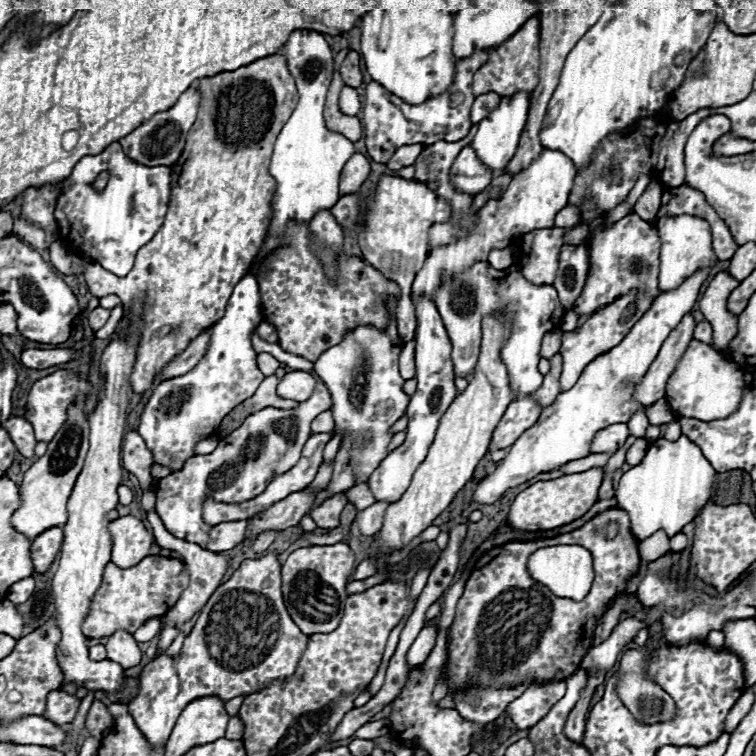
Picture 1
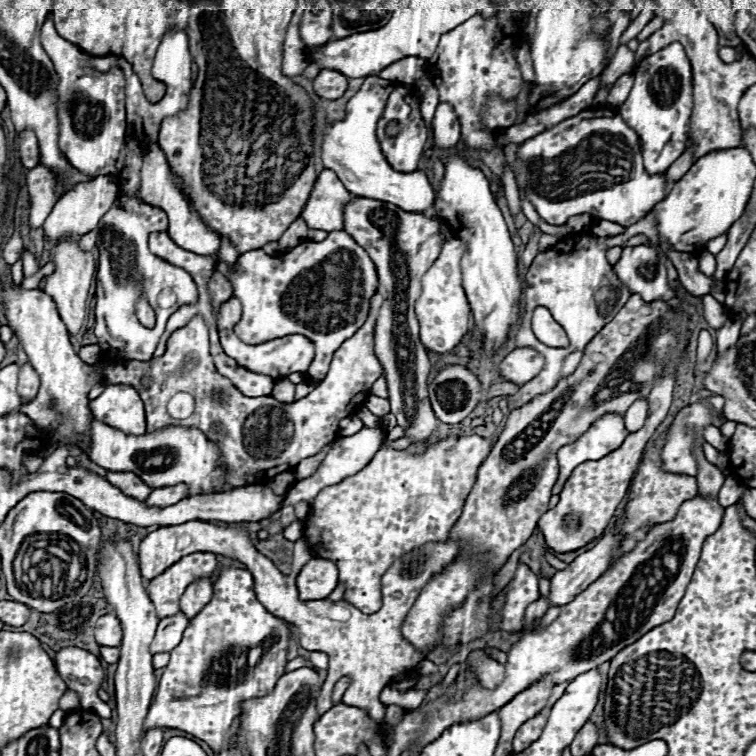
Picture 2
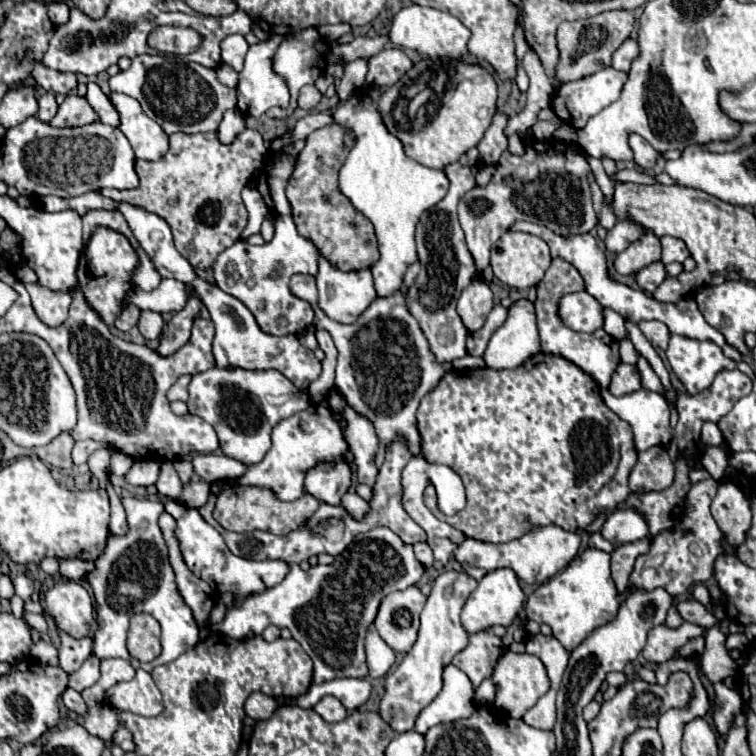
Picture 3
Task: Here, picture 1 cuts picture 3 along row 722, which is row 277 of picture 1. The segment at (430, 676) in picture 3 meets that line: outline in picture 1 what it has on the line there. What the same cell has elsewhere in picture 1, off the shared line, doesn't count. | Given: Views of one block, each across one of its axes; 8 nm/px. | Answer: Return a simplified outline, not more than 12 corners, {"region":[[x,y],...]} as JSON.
{"region":[[382,174],[362,214],[364,260],[410,294],[448,204]]}

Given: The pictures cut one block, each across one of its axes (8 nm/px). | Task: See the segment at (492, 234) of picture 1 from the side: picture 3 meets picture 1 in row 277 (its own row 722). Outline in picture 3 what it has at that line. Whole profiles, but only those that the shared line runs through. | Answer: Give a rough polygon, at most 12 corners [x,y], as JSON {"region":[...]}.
{"region":[[456,666],[444,686],[416,720],[426,734],[436,724],[470,718],[474,688]]}

